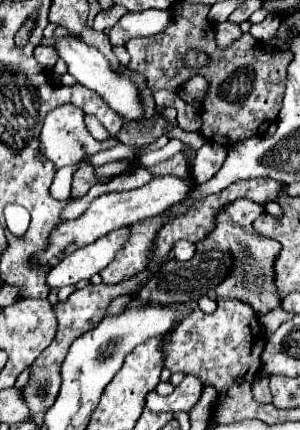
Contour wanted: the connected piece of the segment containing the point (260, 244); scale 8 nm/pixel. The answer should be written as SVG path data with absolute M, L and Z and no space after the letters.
M237 201L217 217L217 229L209 233L209 237L201 243L197 243L197 249L225 249L233 253L233 271L231 275L215 289L215 297L235 297L239 301L249 301L257 313L257 317L269 313L279 305L279 297L275 293L275 281L273 281L273 261L277 259L277 253L281 251L281 245L277 241L267 239L259 235L253 229L253 221L257 215L263 213L263 207L249 201Z

